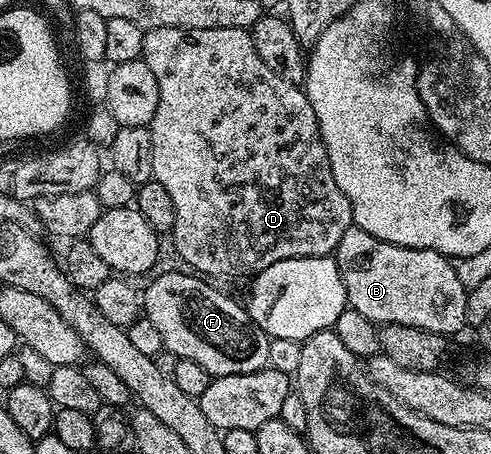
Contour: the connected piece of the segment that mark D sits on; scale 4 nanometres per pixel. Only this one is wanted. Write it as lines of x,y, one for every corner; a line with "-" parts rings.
161,27
144,30
141,61
147,65
149,72
153,72
159,89
157,112
149,127
153,136
151,176
154,181
160,182
169,191
169,196
173,199
173,208
177,212
173,231
175,250
188,262
186,265
192,271
210,276
212,279
244,278
247,280
260,274
265,268
269,268
269,264
277,264
277,260
322,258
334,255
341,236
345,236
345,232
353,225
351,205
345,192
337,188
337,180
333,180
333,168
329,164
325,144
321,140
317,116
309,104
306,93
298,85
281,80
281,76
265,68
265,60
261,60
261,56
257,56
257,48
253,48
250,29
216,28
193,31
182,30
179,27

